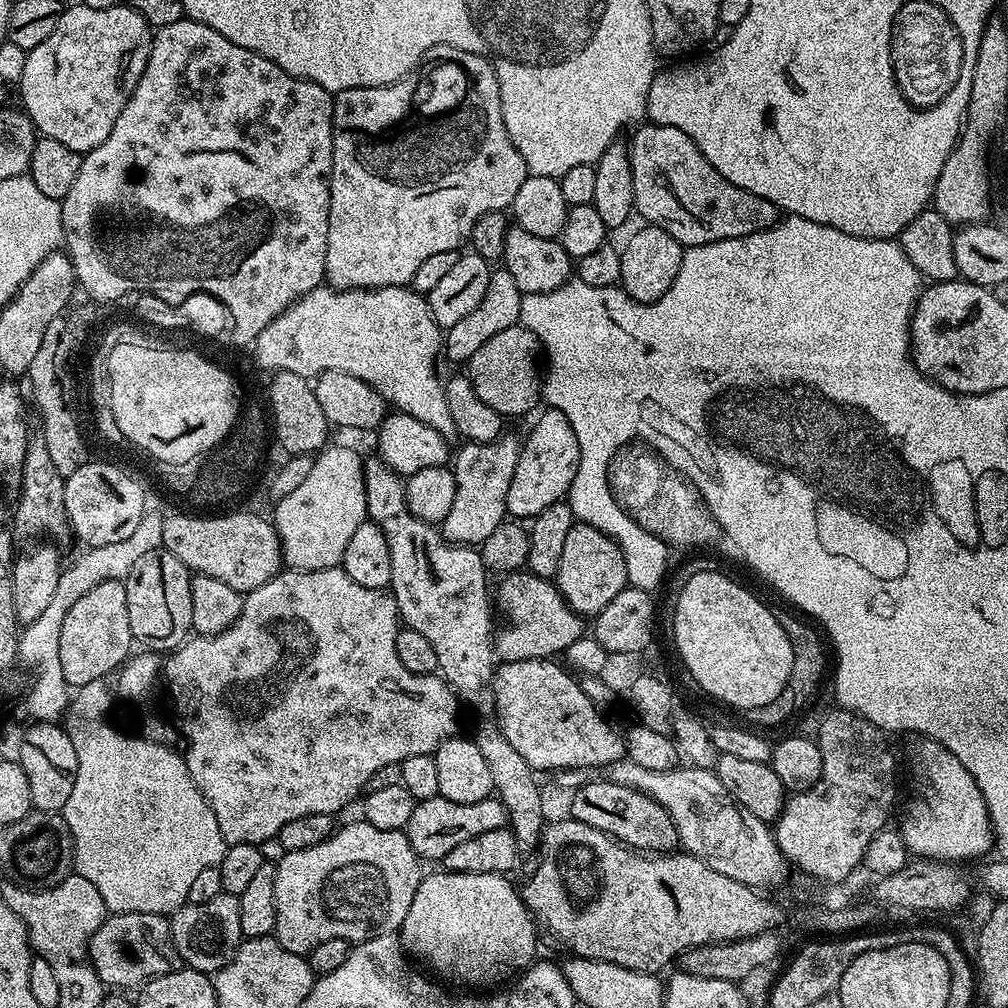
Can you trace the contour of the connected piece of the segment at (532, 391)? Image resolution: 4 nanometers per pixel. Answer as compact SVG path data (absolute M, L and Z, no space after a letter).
M521 323L510 326L510 330L502 330L500 333L494 334L494 338L488 339L475 352L474 358L470 358L466 362L466 375L474 386L474 394L479 400L486 402L486 406L490 406L490 410L494 410L499 416L505 418L524 416L542 400L542 345L540 340Z

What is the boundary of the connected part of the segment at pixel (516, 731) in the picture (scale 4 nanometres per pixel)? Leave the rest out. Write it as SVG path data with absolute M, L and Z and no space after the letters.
M555 659L503 661L496 669L494 690L496 691L496 714L506 742L526 758L533 770L556 768L555 770L607 769L608 765L625 759L624 741L621 733L615 732L604 721L605 713L592 704L583 692L577 677L571 671L556 665Z

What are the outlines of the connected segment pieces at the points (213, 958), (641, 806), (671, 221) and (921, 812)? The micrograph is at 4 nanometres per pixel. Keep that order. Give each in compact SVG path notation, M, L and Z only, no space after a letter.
M221 894L210 898L210 902L185 902L181 908L171 913L172 937L181 961L189 968L209 974L214 974L219 968L225 968L242 939L242 926L238 923L239 909L239 896Z
M601 778L593 784L581 784L571 796L571 819L586 822L586 826L602 830L606 835L614 837L633 850L639 850L644 854L668 854L680 844L678 830L668 811L651 796L627 788L625 784L615 784L613 780Z
M651 122L641 123L636 130L628 148L628 157L630 174L634 174L634 212L637 217L644 219L641 221L645 225L666 230L666 234L670 234L670 238L677 240L684 248L742 238L776 227L778 209L766 202L766 198L758 198L758 194L750 194L750 190L742 190L726 182L726 178L722 178L722 174L718 174L718 170L706 162L696 143L682 134L682 130Z
M913 739L912 753L908 756L908 772L912 775L912 797L904 808L904 817L900 820L898 831L906 842L909 853L916 858L931 858L941 862L964 862L983 854L994 844L992 819L986 806L986 798L982 798L982 790L978 790L978 782L974 782L970 770L933 740Z

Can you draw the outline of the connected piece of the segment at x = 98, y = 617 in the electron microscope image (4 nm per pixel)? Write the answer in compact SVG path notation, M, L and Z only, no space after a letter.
M123 580L98 582L98 586L86 590L86 594L70 606L66 618L62 618L58 634L58 662L62 662L62 678L66 678L69 689L75 690L111 677L133 652L134 641L130 614L126 611Z

